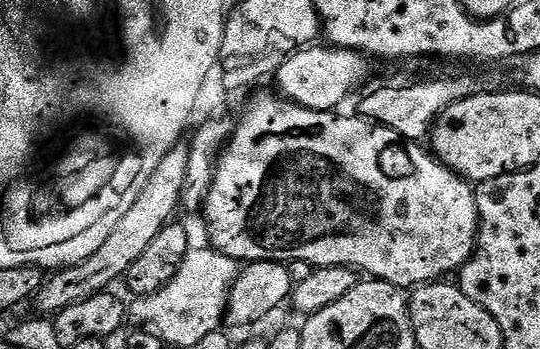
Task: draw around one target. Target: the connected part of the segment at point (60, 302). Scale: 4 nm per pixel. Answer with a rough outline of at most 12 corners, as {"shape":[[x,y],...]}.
{"shape":[[177,144],[82,264],[47,279],[57,314],[125,277],[186,194],[191,145]]}

